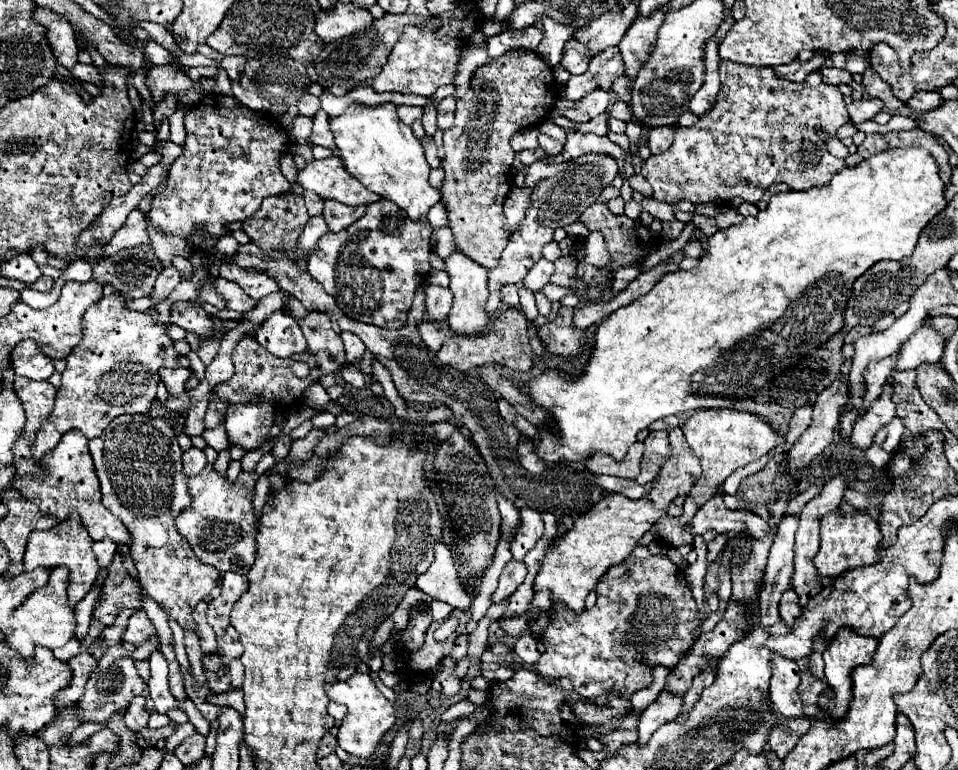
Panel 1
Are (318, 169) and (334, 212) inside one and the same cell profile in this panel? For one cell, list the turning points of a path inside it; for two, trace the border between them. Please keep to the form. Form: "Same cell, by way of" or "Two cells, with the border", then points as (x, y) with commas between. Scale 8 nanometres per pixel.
Two cells, with the border (325, 201), (328, 199), (336, 200), (340, 203), (348, 204), (352, 207), (358, 205), (366, 205)

